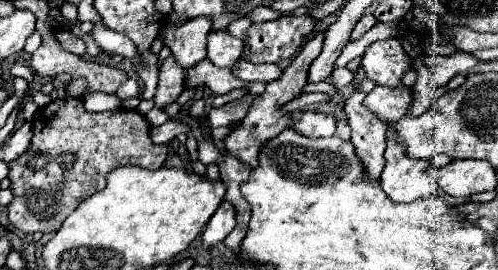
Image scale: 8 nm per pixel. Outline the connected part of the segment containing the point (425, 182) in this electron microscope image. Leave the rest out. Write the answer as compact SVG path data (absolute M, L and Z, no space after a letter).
M390 139L384 157L386 167L382 171L384 177L380 177L380 185L392 201L412 203L436 193L438 185L430 175L434 169L428 161L404 157L398 143L390 143Z

